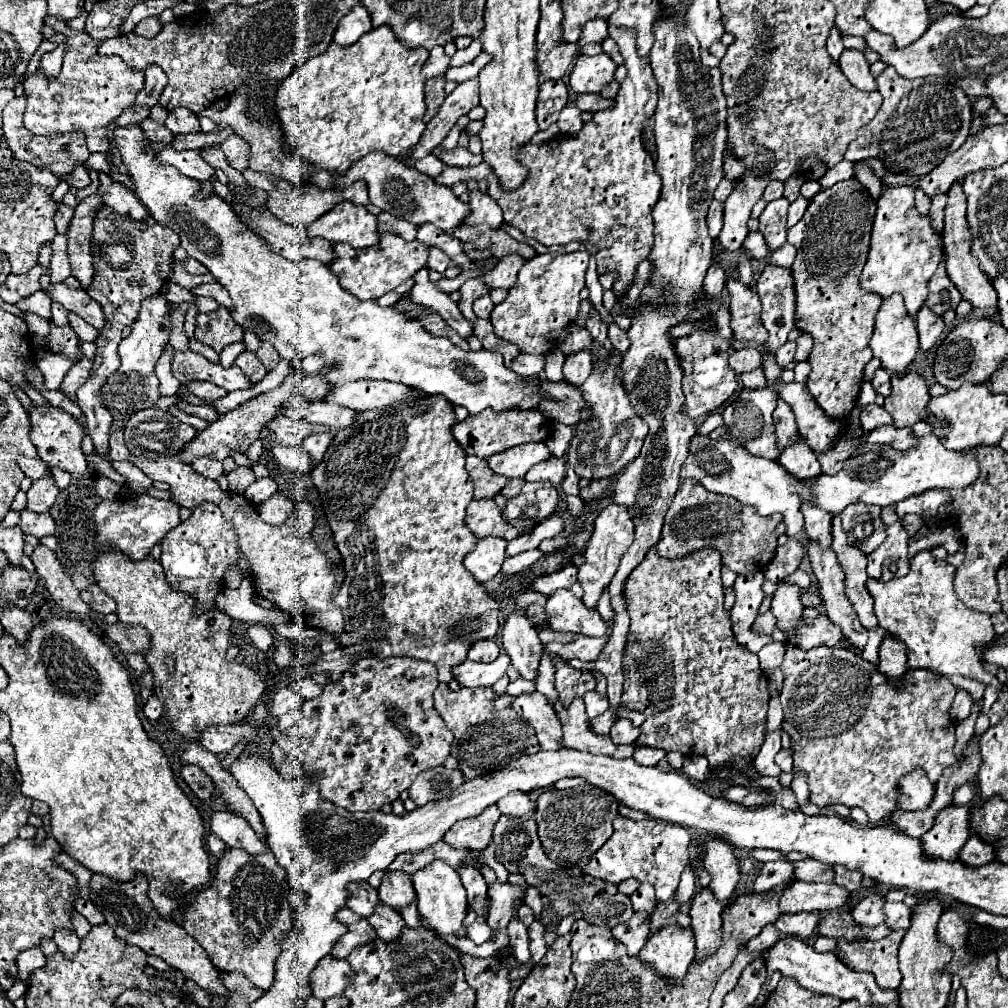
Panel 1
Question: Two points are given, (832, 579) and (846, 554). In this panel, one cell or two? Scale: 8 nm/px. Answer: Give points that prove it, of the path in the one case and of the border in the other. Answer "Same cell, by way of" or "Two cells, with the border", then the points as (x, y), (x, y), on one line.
Two cells, with the border (832, 548), (844, 572), (845, 596), (850, 600), (856, 612), (857, 620), (860, 620), (860, 623), (867, 630)

